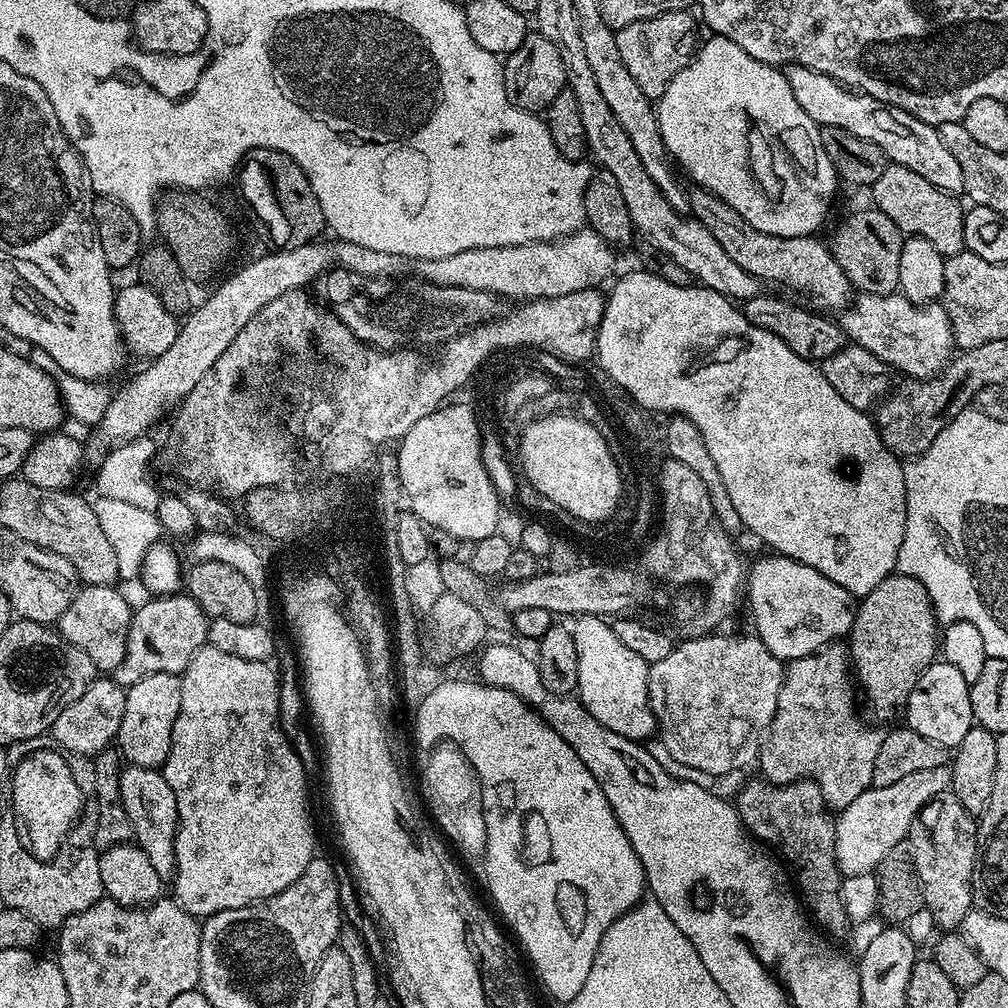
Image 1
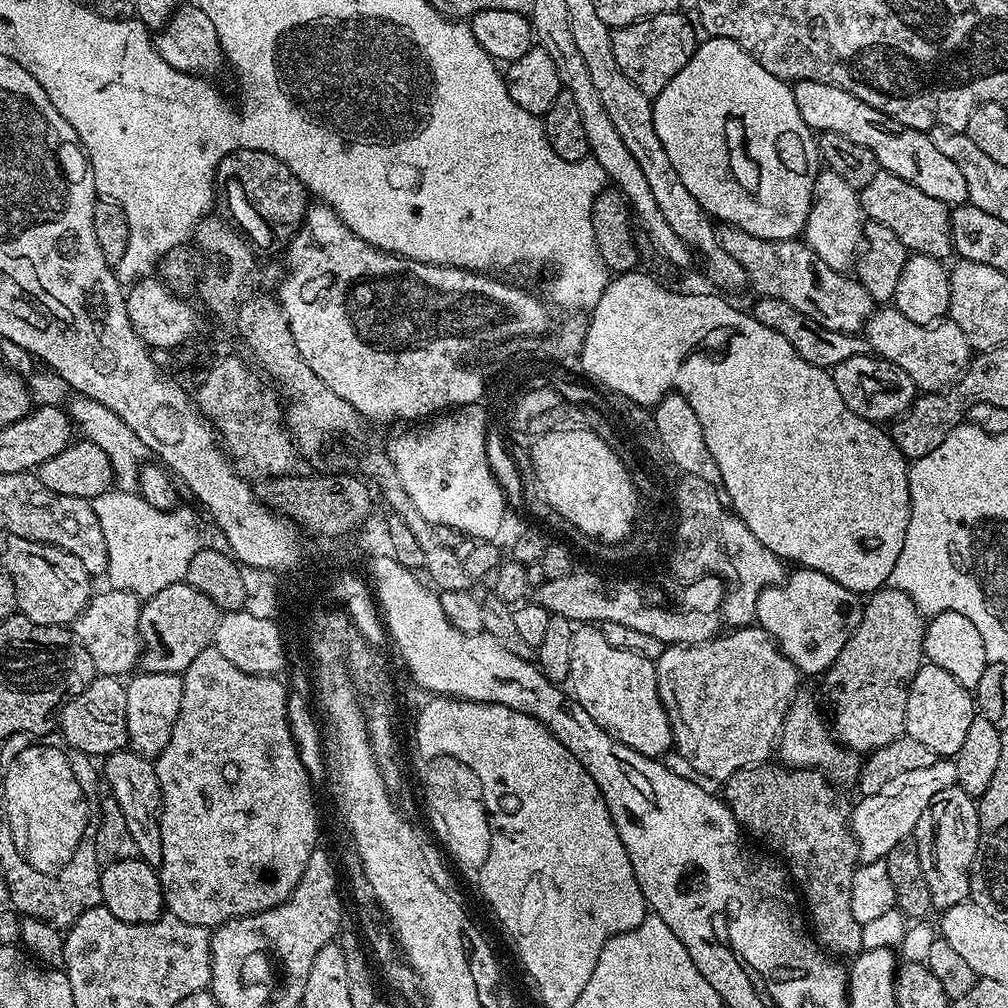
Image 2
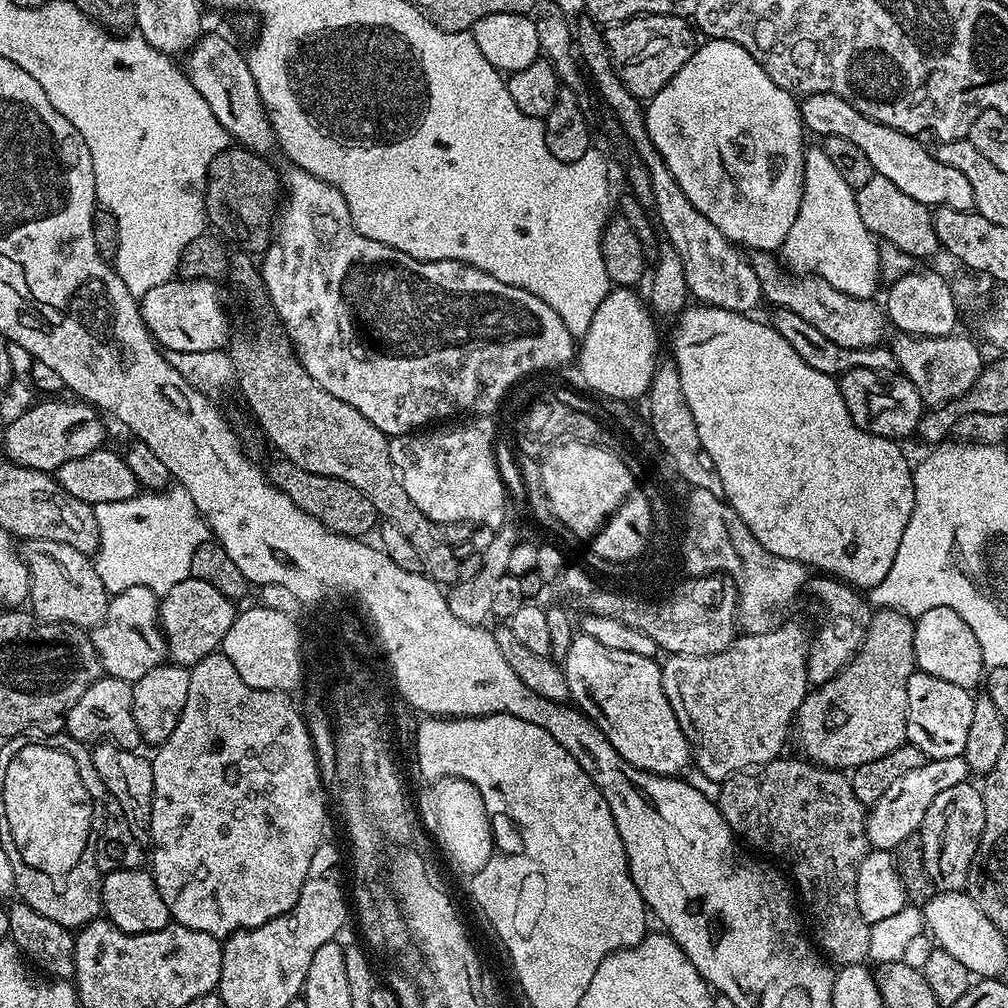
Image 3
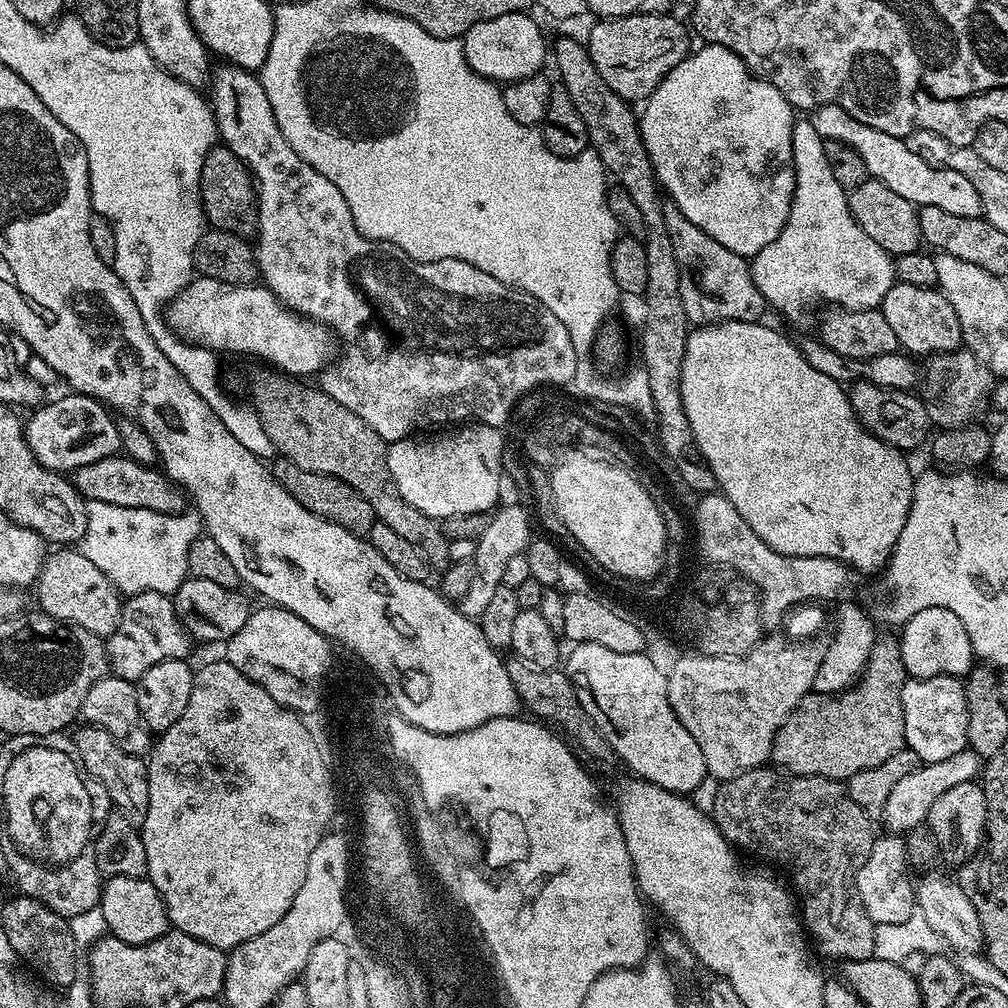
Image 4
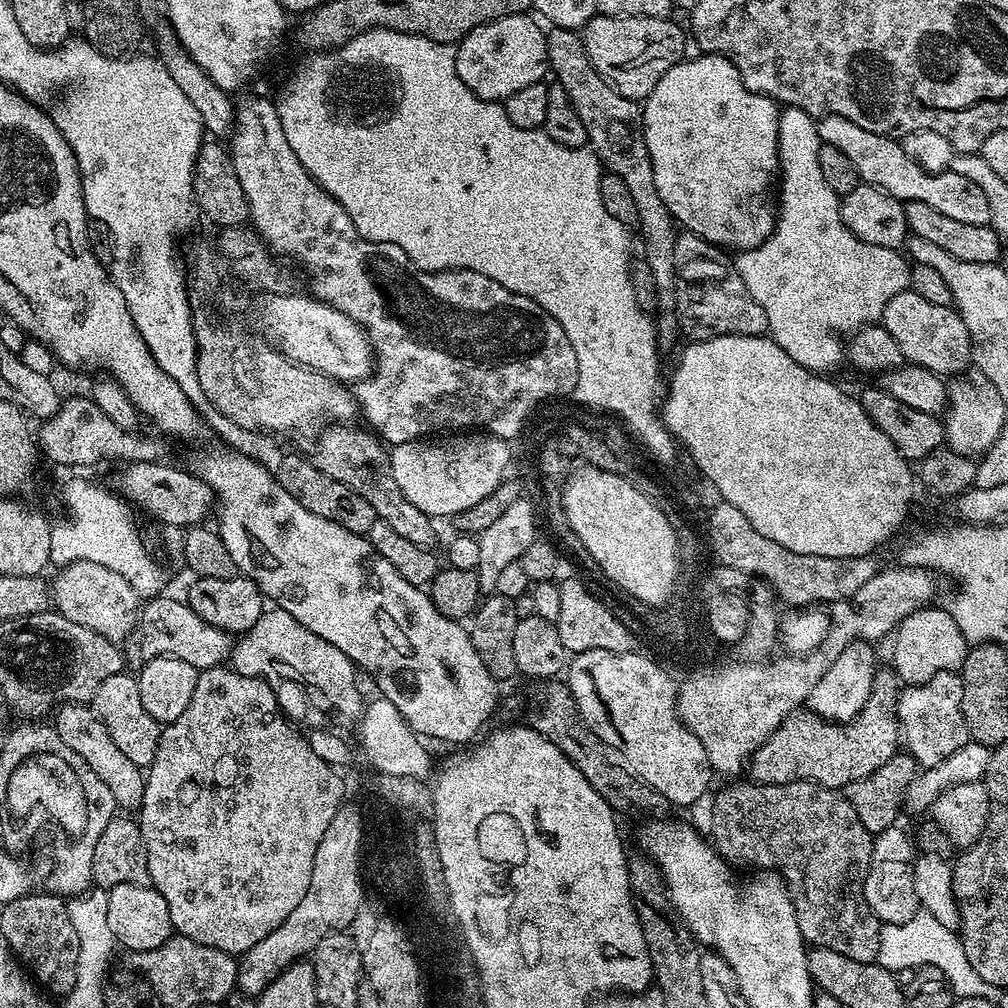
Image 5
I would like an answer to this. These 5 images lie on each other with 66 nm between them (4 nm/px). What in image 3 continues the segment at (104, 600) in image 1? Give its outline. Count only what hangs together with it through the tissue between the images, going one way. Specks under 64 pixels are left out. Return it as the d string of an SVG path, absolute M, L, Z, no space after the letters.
M130 586L130 590L115 593L97 628L91 629L92 645L107 675L136 684L138 678L150 674L166 660L166 637L160 626L160 600L146 586Z

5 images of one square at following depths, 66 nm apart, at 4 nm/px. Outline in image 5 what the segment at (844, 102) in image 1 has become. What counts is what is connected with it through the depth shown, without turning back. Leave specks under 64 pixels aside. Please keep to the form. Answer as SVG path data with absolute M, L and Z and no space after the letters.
M822 116L816 120L816 129L820 135L821 144L829 144L837 150L842 150L850 162L858 170L861 181L872 184L883 192L889 192L897 196L901 202L913 200L914 202L926 202L926 206L934 206L946 218L958 218L958 222L970 222L970 226L991 225L992 211L986 194L982 194L979 186L974 186L962 174L953 172L927 172L922 170L906 154L903 143L899 139L874 134L874 130L862 130L850 118L841 116Z

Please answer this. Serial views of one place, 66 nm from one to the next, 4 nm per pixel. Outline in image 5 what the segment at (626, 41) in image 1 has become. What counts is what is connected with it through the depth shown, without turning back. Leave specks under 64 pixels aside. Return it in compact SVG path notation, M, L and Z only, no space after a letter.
M645 16L590 17L582 29L584 49L598 74L626 98L643 102L658 86L662 74L685 59L686 32L672 18L646 18Z

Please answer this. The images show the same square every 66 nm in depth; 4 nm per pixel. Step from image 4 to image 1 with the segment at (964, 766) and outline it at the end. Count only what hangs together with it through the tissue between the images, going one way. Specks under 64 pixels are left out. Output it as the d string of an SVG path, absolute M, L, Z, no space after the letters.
M951 767L918 770L918 774L906 774L906 778L898 778L894 786L870 787L862 794L858 794L858 798L854 798L850 806L839 809L835 817L834 854L841 877L875 873L882 858L886 858L890 850L905 843L920 808L926 806L926 802L933 800L939 792L945 791L951 783Z

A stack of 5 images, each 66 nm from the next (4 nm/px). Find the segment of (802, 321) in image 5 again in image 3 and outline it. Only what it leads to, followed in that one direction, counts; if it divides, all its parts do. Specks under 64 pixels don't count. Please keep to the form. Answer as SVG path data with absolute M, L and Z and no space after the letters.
M809 147L804 153L804 185L802 202L798 206L798 218L794 218L794 226L790 226L790 234L786 234L786 242L778 252L783 263L792 267L793 273L819 276L820 279L830 282L834 290L842 290L842 294L850 294L859 300L875 297L876 287L882 284L877 237L873 236L858 215L856 189L851 188L838 175L838 169L830 163L830 158L826 158L823 147Z

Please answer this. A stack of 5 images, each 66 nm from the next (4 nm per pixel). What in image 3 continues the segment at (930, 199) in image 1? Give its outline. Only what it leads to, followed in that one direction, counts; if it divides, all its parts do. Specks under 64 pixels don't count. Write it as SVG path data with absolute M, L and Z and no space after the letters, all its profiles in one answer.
M873 175L866 186L856 189L858 215L862 222L871 230L873 236L885 244L893 244L899 250L904 250L915 258L932 256L941 251L938 234L934 230L932 221L933 209L929 205L910 198L910 194L902 194L890 178Z

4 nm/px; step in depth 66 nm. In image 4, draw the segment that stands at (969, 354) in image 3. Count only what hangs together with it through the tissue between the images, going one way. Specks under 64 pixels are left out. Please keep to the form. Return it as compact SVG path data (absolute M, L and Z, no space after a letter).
M967 350L938 352L927 357L922 376L928 380L928 389L922 392L922 399L928 406L928 419L937 429L962 428L973 423L972 420L984 408L984 399L989 399L994 388L994 377L985 364L978 362L974 354Z

